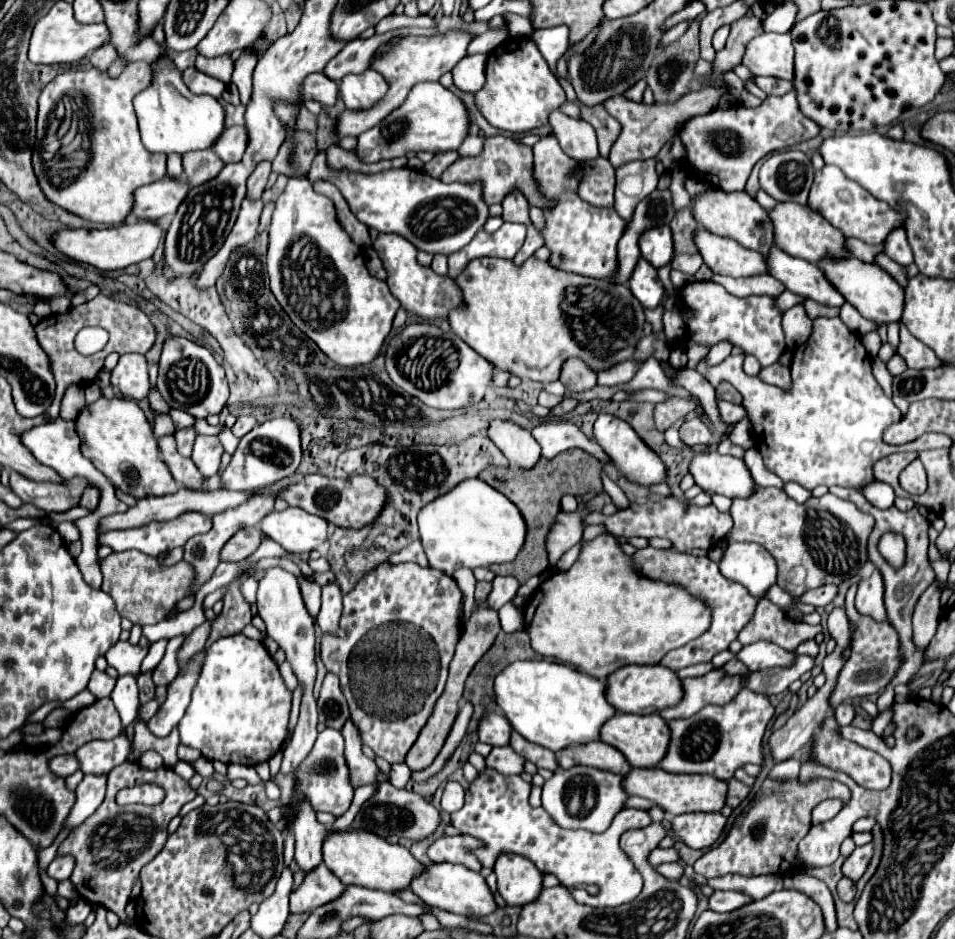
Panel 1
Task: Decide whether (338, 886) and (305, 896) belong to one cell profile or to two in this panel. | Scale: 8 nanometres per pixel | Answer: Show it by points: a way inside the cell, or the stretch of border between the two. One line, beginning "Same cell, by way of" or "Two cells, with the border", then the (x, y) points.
Same cell, by way of (322, 894)

